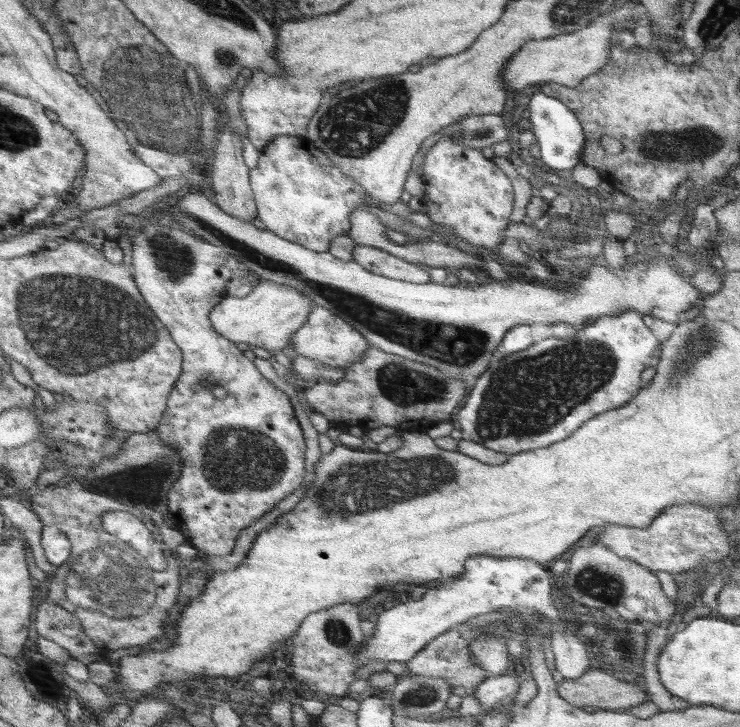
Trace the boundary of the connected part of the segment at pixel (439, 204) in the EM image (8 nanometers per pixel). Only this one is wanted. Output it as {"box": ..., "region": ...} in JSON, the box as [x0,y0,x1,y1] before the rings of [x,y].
{"box":[421,136,514,250],"region":[[[449,136],[439,139],[430,151],[424,156],[422,165],[421,180],[424,183],[425,194],[421,198],[422,204],[426,206],[426,214],[436,224],[449,228],[449,232],[459,236],[470,248],[480,248],[482,250],[492,250],[500,248],[504,242],[502,230],[508,228],[508,220],[512,214],[512,204],[514,204],[514,194],[510,179],[498,166],[494,166],[488,158],[480,154],[480,150],[463,144],[463,141],[453,140]]]}

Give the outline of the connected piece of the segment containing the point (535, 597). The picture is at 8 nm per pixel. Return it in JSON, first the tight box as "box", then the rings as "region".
{"box":[357,555,566,666],"region":[[[477,555],[472,556],[467,562],[465,571],[457,578],[445,580],[442,583],[434,584],[427,592],[416,601],[408,599],[392,608],[386,609],[378,618],[374,632],[363,642],[357,662],[364,666],[377,660],[378,662],[406,662],[410,661],[419,651],[422,651],[432,639],[438,638],[443,632],[450,630],[464,622],[479,619],[489,613],[498,611],[502,607],[534,608],[546,616],[547,621],[558,627],[566,627],[560,606],[550,600],[550,578],[548,572],[540,566],[540,563],[532,559],[519,557],[498,557]]]}

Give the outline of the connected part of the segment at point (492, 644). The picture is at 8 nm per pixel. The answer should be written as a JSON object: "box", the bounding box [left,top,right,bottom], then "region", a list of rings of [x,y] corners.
{"box":[470,634,508,674],"region":[[[498,634],[480,635],[474,643],[470,644],[471,656],[475,664],[486,669],[486,674],[503,674],[508,668],[508,650],[505,638]]]}

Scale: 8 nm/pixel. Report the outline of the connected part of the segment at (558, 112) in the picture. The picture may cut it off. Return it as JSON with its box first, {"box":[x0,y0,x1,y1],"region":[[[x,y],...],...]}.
{"box":[528,92,585,170],"region":[[[536,92],[528,102],[529,121],[537,138],[544,164],[548,170],[570,170],[580,163],[585,136],[576,115],[561,101],[544,92]]]}

